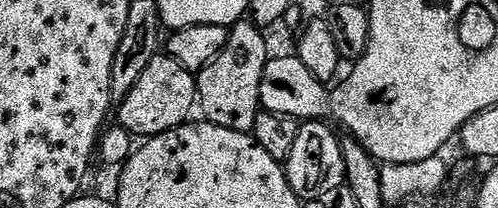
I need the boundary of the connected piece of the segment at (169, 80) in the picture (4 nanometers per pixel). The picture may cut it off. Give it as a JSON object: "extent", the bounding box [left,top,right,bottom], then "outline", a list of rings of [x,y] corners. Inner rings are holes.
{"extent":[118,55,199,139],"outline":[[[160,55],[145,67],[141,79],[133,86],[133,91],[124,101],[118,102],[118,124],[129,130],[139,139],[155,137],[158,133],[164,133],[170,129],[176,129],[179,125],[188,124],[191,112],[196,112],[199,87],[196,74],[191,73],[177,59],[169,55]],[[188,116],[188,117],[187,117]]]}

